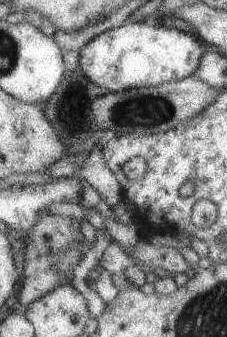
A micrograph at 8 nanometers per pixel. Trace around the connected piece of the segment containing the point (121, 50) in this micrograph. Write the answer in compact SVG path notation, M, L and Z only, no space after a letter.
M148 20L127 22L105 31L82 50L80 63L92 81L109 91L121 92L169 84L194 76L201 68L206 52L204 43L195 32Z

